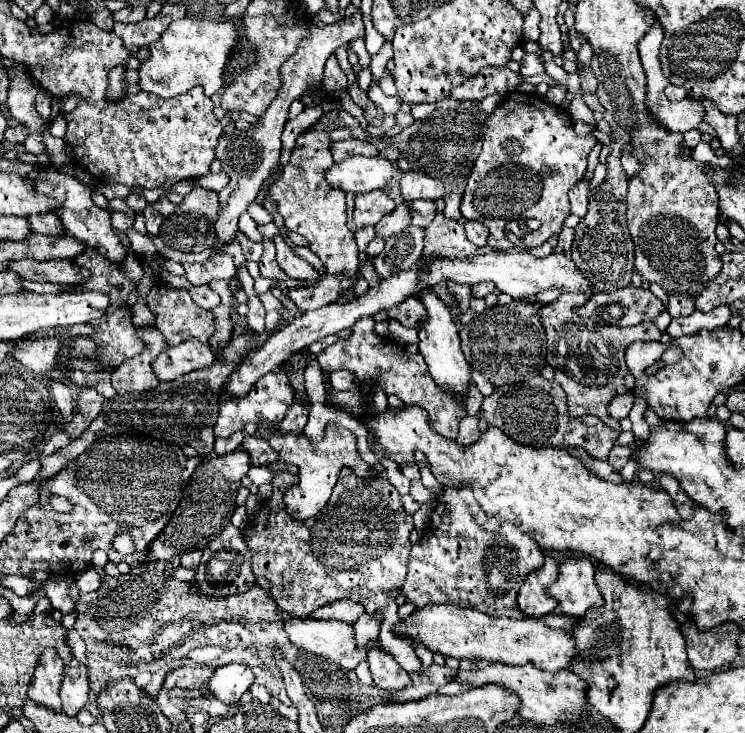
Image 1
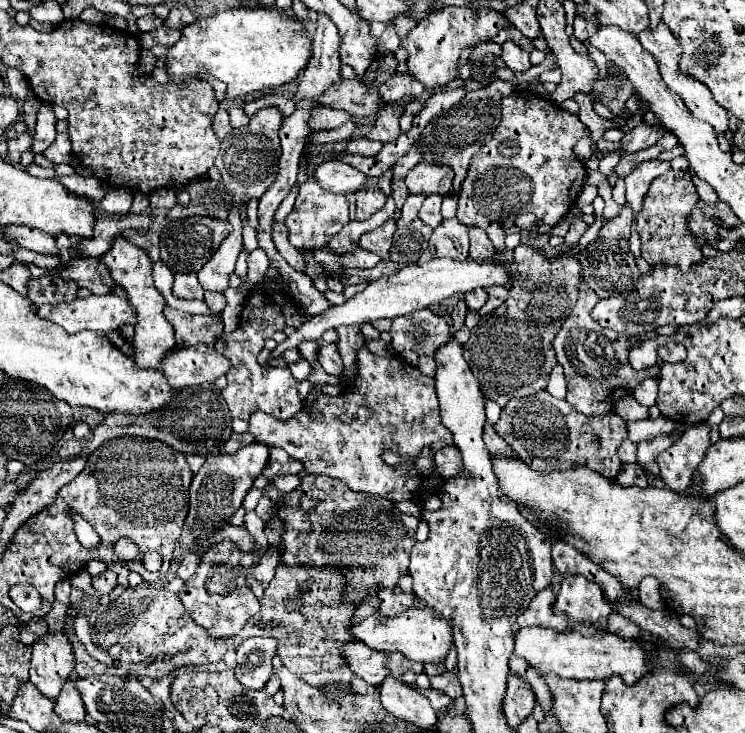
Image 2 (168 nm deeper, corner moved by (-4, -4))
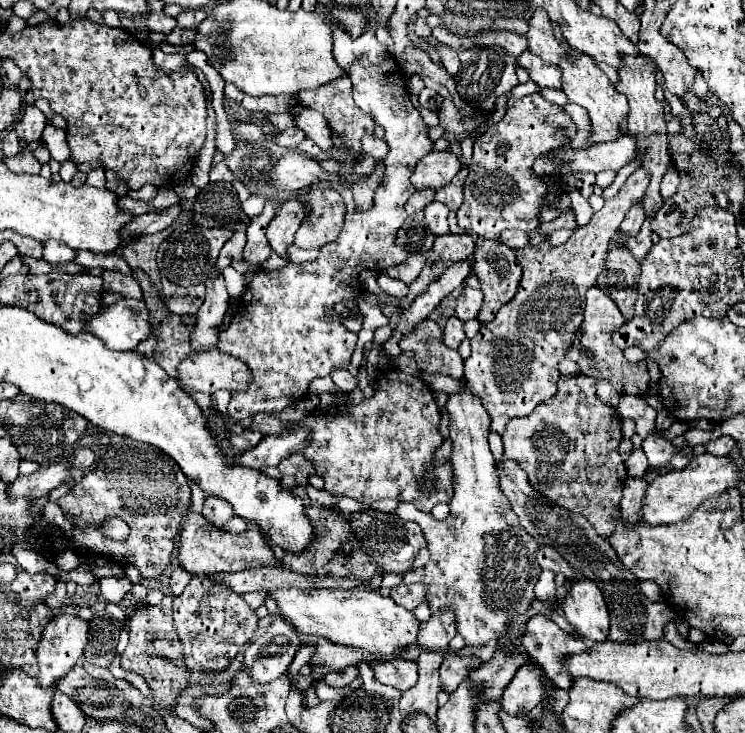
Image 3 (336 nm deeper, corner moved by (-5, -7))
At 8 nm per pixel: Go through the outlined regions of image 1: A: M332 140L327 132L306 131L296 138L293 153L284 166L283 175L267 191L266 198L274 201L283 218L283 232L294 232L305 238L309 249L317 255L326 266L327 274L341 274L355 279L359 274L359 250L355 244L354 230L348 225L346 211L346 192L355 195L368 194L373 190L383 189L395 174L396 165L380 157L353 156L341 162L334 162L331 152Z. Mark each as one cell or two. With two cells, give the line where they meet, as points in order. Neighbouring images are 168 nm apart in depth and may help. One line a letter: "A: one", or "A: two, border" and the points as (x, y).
A: two, border (334, 162), (324, 172), (324, 179), (333, 187), (345, 192)

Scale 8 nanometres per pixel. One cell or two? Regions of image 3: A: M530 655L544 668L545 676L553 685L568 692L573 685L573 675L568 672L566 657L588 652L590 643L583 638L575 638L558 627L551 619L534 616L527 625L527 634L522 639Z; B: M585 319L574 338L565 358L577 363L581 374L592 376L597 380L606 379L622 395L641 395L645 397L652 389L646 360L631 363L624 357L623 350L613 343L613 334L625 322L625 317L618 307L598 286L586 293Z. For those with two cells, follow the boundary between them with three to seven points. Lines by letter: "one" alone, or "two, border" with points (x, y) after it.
A: one
B: one

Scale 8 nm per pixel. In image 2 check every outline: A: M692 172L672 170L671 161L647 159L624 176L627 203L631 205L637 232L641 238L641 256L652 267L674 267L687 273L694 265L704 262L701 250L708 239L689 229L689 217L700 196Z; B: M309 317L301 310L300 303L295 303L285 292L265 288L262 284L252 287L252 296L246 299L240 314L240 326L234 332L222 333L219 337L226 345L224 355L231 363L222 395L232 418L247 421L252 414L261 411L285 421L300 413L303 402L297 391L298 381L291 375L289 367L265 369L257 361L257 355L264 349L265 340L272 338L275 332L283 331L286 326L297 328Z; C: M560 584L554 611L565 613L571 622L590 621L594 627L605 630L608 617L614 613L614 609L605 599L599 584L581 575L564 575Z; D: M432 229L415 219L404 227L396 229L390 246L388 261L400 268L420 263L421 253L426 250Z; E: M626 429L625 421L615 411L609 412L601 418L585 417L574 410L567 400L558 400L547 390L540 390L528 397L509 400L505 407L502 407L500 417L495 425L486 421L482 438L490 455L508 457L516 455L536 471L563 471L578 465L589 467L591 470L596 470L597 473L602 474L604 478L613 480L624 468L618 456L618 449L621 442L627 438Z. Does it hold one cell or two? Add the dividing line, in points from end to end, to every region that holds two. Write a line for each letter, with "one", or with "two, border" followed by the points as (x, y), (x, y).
A: two, border (670, 170), (658, 175), (648, 185), (642, 197), (640, 208), (635, 214)
B: one
C: one
D: one
E: two, border (494, 425), (495, 431), (516, 454)

